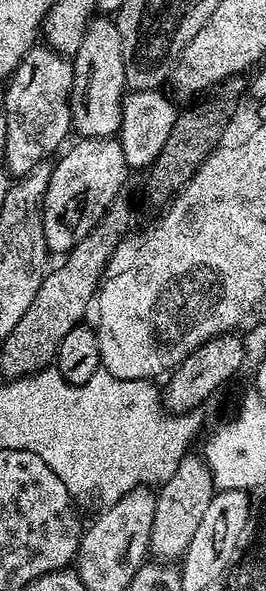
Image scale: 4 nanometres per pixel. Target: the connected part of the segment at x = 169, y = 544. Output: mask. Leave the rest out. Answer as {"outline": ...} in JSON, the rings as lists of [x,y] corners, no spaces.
{"outline":[[[185,454],[178,469],[159,484],[154,525],[150,533],[151,554],[168,561],[183,556],[185,549],[190,545],[190,537],[194,537],[194,532],[197,531],[207,507],[210,506],[213,494],[212,468],[201,456],[199,459],[196,455]]]}

